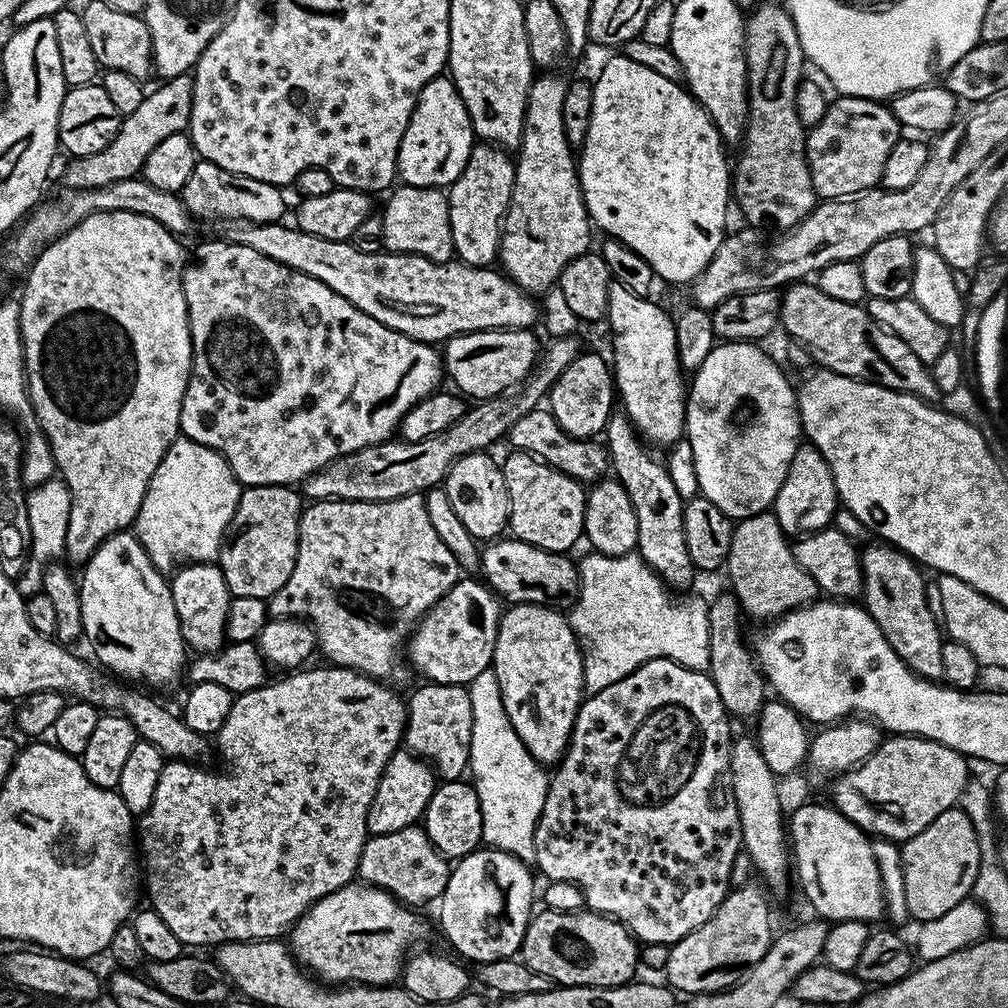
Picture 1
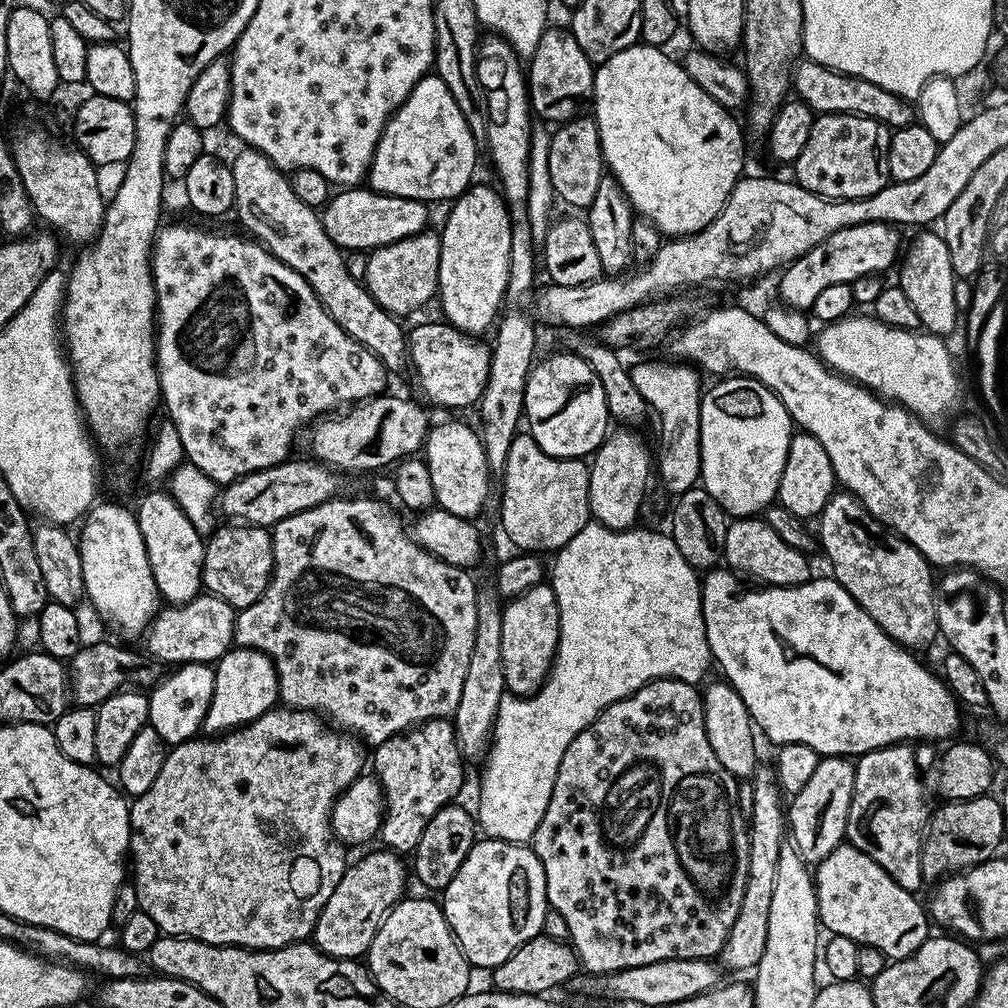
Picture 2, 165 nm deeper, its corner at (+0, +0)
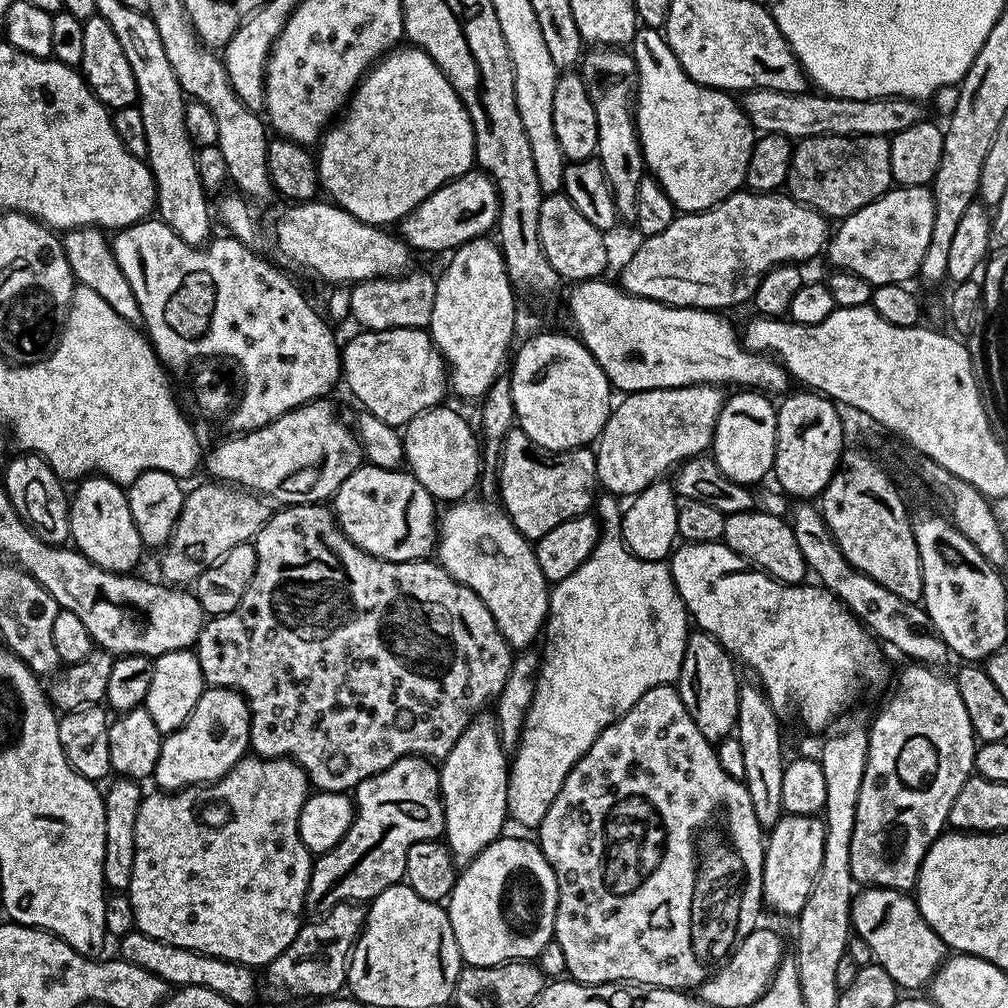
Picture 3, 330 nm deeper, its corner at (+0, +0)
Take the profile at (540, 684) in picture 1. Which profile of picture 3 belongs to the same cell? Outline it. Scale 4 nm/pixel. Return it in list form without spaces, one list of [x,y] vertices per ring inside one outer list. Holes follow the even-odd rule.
[[[472,499],[453,503],[445,512],[443,509],[438,524],[438,563],[482,598],[513,650],[531,649],[548,622],[549,582],[538,566],[535,547],[512,525],[508,513],[495,503]]]

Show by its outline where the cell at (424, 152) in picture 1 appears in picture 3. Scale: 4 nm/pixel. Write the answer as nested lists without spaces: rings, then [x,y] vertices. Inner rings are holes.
[[[405,46],[397,47],[395,50],[387,53],[387,55],[377,60],[376,63],[368,69],[364,79],[356,85],[356,91],[352,93],[346,105],[346,111],[327,129],[327,131],[325,131],[318,144],[320,152],[318,151],[318,155],[316,156],[316,165],[320,171],[320,182],[323,191],[325,193],[328,191],[329,194],[333,196],[329,197],[331,197],[339,207],[344,208],[354,218],[358,218],[362,221],[363,224],[375,224],[377,226],[395,225],[397,222],[403,220],[406,214],[413,212],[427,196],[434,194],[434,190],[438,190],[446,182],[450,182],[454,178],[458,178],[462,174],[469,172],[476,159],[472,123],[466,114],[464,103],[458,98],[458,94],[454,90],[454,86],[450,86],[446,74],[442,74],[442,70],[439,66],[437,66],[421,48],[415,46],[404,47]]]

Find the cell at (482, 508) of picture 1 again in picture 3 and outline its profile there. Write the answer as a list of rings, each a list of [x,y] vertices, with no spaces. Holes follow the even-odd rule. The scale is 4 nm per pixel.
[[[437,406],[418,414],[406,425],[403,425],[404,458],[412,476],[426,486],[426,490],[437,502],[459,502],[469,495],[471,488],[477,487],[482,471],[482,444],[478,439],[478,432],[472,428],[452,408]]]

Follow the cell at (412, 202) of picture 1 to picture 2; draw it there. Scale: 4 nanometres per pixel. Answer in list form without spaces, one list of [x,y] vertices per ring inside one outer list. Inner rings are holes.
[[[425,230],[402,238],[393,244],[371,249],[363,283],[368,293],[397,318],[416,312],[428,299],[437,295],[440,287],[440,237],[435,231]]]

